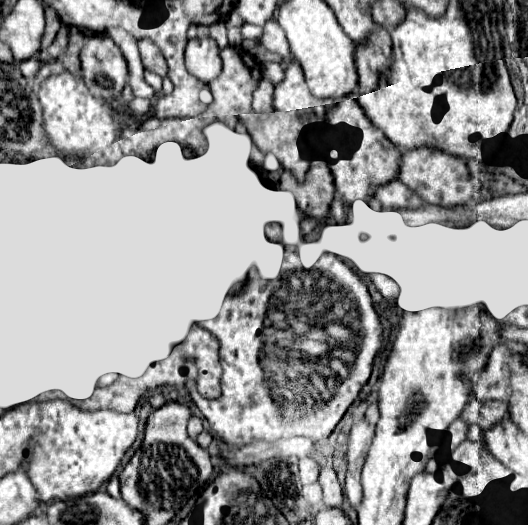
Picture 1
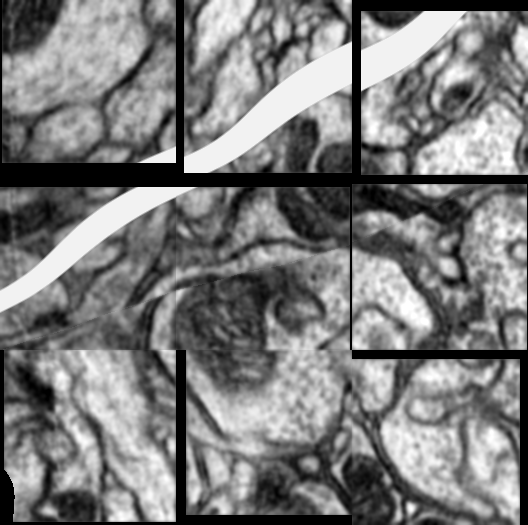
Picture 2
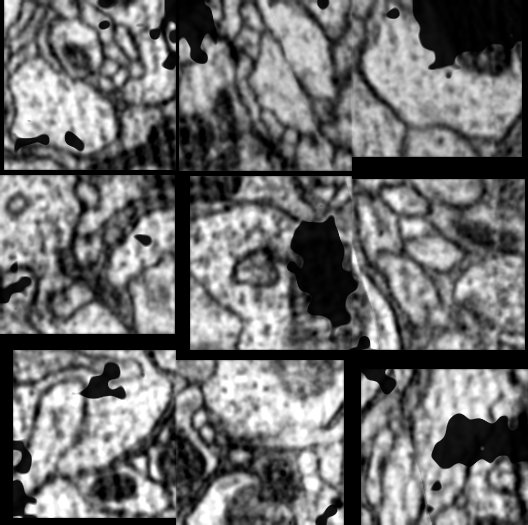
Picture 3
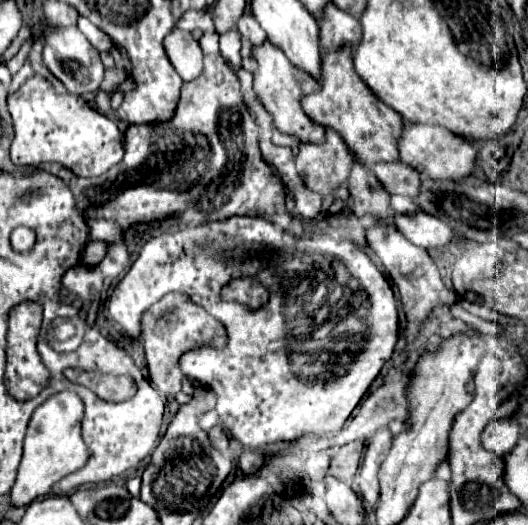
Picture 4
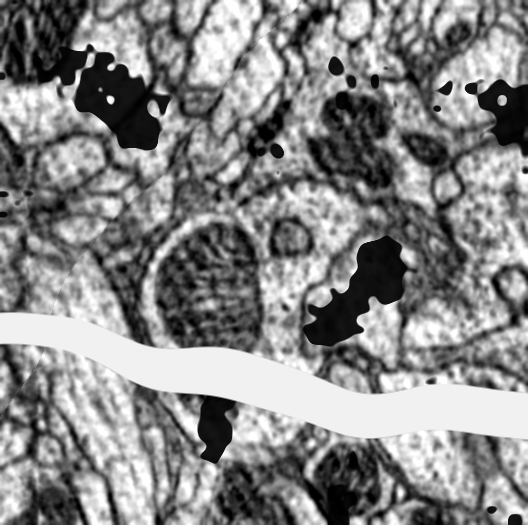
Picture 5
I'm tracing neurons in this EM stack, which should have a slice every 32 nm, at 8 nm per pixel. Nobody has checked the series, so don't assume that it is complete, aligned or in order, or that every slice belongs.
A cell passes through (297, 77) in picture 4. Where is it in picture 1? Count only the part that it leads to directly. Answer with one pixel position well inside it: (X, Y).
(279, 134)

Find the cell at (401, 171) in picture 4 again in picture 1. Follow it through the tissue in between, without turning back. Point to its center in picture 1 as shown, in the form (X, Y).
(395, 196)

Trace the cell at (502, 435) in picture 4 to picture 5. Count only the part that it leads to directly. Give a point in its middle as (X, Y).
(47, 448)

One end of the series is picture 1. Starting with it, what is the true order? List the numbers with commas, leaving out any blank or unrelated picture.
1, 5, 3, 2, 4

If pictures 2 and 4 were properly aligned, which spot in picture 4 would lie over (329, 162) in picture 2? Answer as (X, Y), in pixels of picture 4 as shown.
(202, 150)

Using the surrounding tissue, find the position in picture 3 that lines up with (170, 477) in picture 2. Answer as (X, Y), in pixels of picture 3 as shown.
(390, 469)

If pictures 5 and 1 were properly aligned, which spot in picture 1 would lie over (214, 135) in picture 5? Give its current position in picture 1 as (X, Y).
(305, 171)

